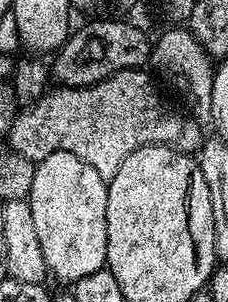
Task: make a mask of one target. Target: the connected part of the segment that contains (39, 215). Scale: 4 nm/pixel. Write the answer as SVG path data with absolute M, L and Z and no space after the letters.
M58 151L35 163L33 185L29 202L33 213L33 229L37 229L37 241L41 241L41 253L45 253L45 265L52 276L73 285L89 273L104 270L107 262L107 204L108 180L93 169L81 157Z

